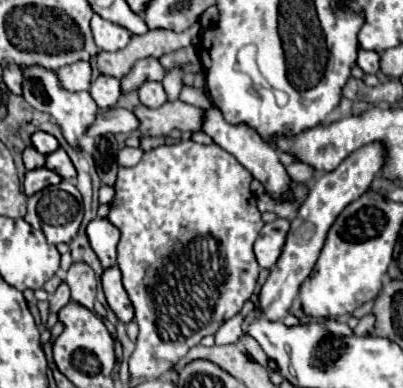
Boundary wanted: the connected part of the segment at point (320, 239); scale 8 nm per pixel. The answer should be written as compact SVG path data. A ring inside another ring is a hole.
M379 142L365 144L363 148L359 148L359 152L353 152L351 156L347 156L347 160L343 160L343 164L339 164L339 168L335 168L335 172L325 172L315 182L313 190L309 192L305 202L299 206L297 216L291 220L291 230L287 234L285 248L283 248L277 264L271 268L267 282L261 288L259 310L267 320L275 322L289 312L295 296L299 294L303 280L311 274L311 268L315 266L315 260L325 244L325 236L327 236L331 224L337 220L337 216L341 214L341 210L347 204L351 204L363 192L369 190L371 182L379 174L379 168L383 168L383 148L379 148Z

